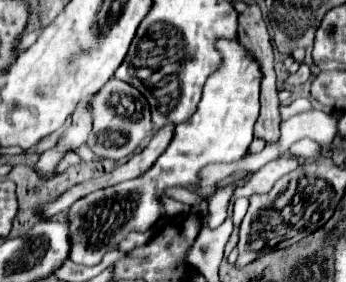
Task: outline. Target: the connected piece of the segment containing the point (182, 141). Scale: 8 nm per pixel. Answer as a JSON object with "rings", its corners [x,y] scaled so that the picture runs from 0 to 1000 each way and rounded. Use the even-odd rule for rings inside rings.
{"rings":[[[688,138],[624,145],[624,181],[636,188],[642,223],[590,301],[572,394],[509,450],[486,528],[457,557],[445,592],[399,635],[272,677],[208,727],[197,748],[197,784],[208,855],[202,911],[214,933],[283,940],[306,890],[335,883],[341,855],[358,848],[376,819],[439,812],[474,748],[457,699],[480,663],[549,663],[572,642],[572,606],[590,585],[630,571],[665,578],[711,550],[717,514],[734,486],[728,457],[751,401],[751,223],[740,223],[740,202],[728,202],[728,188],[711,188]]]}

